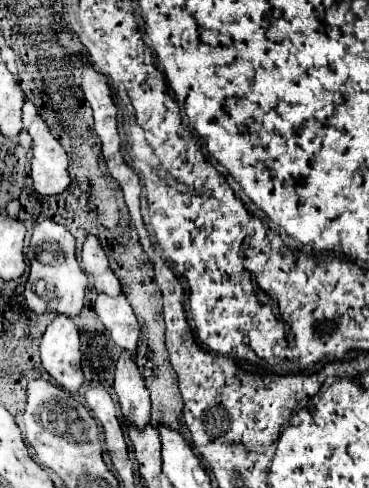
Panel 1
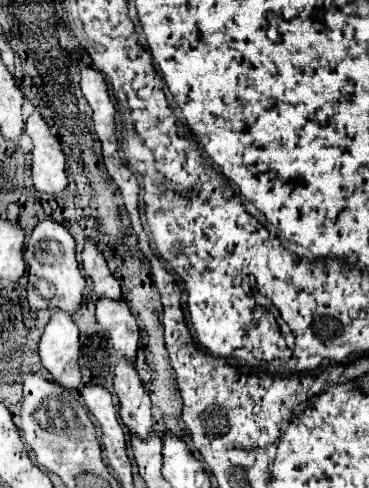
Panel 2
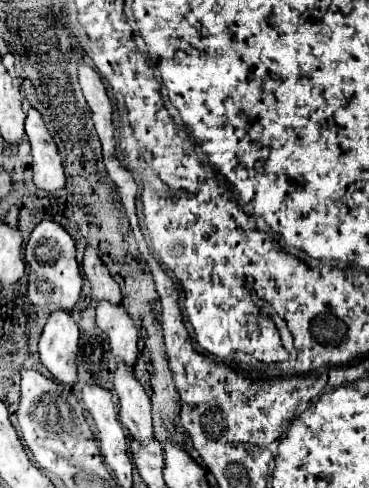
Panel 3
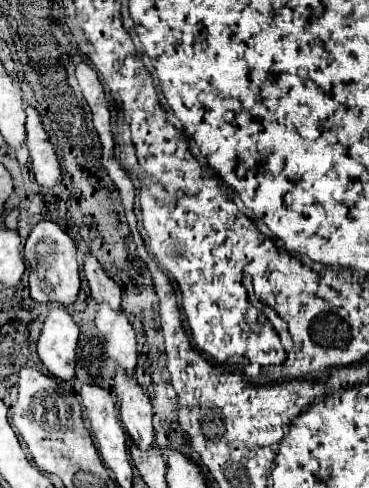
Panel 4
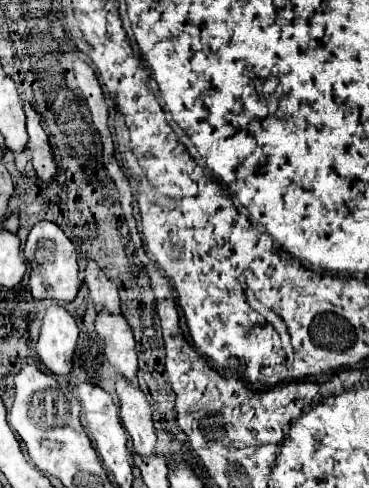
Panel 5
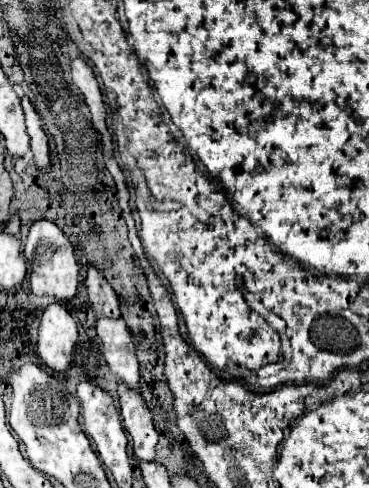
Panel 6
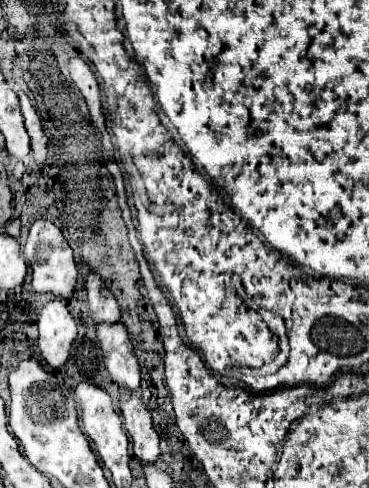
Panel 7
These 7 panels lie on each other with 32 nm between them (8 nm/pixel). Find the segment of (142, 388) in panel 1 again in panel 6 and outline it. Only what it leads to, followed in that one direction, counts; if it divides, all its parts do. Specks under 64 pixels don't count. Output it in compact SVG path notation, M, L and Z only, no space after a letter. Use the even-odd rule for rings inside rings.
M118 384L118 402L122 424L134 442L134 454L142 460L154 460L158 432L154 430L152 414L144 396L138 390L128 388L128 384Z

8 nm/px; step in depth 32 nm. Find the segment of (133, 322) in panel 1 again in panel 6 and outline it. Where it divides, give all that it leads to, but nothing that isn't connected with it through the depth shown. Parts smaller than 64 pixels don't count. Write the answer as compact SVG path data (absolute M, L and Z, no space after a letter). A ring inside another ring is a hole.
M98 318L96 320L96 332L102 340L102 354L112 370L112 374L118 376L118 380L126 382L130 388L138 386L140 370L138 360L134 352L134 340L132 334L122 318Z

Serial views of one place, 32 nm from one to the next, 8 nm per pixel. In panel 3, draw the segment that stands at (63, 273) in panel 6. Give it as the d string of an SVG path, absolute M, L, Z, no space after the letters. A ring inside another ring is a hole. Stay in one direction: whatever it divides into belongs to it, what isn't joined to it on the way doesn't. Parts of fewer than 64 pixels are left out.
M42 220L30 234L24 250L28 272L28 300L34 306L54 306L70 312L82 292L84 278L76 262L76 248L72 236L54 220Z

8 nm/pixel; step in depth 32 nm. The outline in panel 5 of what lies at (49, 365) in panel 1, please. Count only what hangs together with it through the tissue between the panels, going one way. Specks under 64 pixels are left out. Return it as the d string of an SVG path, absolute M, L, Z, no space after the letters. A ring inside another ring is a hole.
M50 306L44 316L36 348L40 362L56 376L70 376L76 342L78 326L74 318L62 306Z

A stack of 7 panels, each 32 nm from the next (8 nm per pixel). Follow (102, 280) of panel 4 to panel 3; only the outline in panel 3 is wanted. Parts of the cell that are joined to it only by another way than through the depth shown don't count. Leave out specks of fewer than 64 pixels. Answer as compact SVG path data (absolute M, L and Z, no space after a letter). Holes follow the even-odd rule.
M90 246L84 252L84 260L82 260L82 268L86 278L92 284L92 296L94 298L104 298L110 300L114 304L120 304L122 294L120 294L120 286L118 282L110 276L108 268L104 266L104 262L100 260L100 256L96 254L96 250L92 250Z

